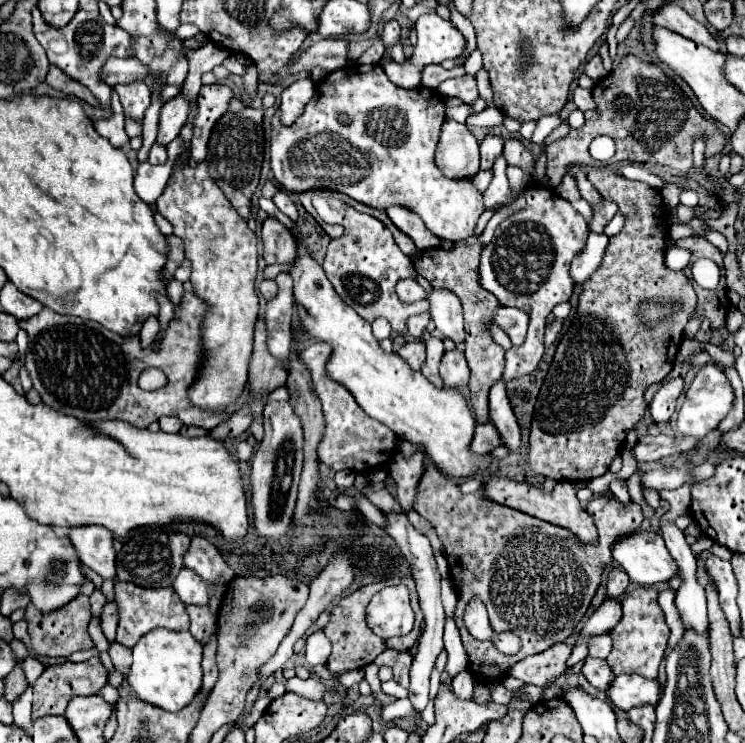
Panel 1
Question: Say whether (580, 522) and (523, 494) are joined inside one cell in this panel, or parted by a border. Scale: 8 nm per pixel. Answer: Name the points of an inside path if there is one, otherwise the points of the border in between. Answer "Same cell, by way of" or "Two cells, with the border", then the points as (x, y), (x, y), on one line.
Same cell, by way of (553, 504)

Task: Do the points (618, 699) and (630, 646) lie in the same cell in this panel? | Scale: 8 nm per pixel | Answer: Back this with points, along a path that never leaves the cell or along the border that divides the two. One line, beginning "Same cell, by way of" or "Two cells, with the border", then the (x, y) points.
Two cells, with the border (616, 676), (620, 674), (637, 674), (641, 677), (646, 677), (648, 680), (657, 679)

